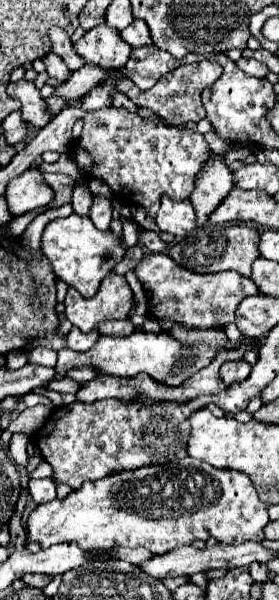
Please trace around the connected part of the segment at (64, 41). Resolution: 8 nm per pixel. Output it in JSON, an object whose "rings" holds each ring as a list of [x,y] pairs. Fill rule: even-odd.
{"rings":[[[54,26],[54,28],[48,30],[48,38],[50,38],[50,42],[52,42],[52,52],[54,52],[56,56],[60,56],[70,70],[78,70],[80,66],[84,66],[84,60],[72,50],[70,36],[68,36],[64,30],[60,30],[60,28]]]}

